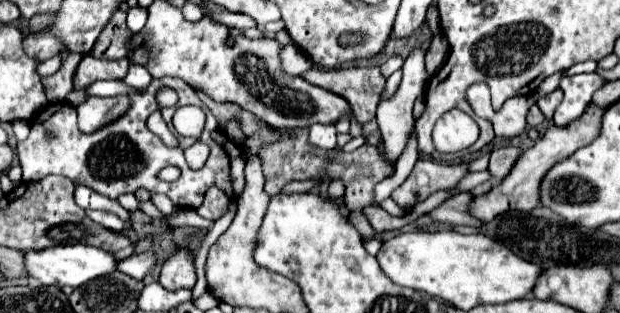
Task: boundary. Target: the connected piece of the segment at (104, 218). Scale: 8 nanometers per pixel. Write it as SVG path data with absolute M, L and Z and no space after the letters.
M87 211L87 217L93 219L95 223L99 223L101 227L113 231L113 233L121 233L125 227L123 227L123 221L111 213L111 211Z

